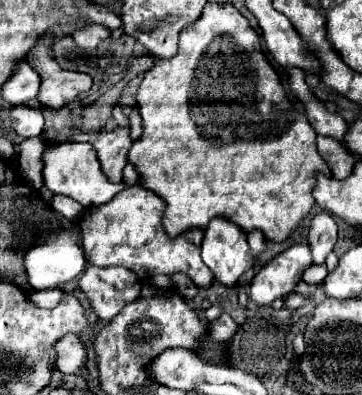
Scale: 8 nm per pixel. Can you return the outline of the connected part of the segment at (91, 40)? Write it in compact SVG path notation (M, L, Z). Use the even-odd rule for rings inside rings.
M93 24L93 26L83 26L83 28L75 30L71 36L75 38L79 48L83 48L83 50L95 50L105 38L109 38L109 34L111 32L107 28Z

